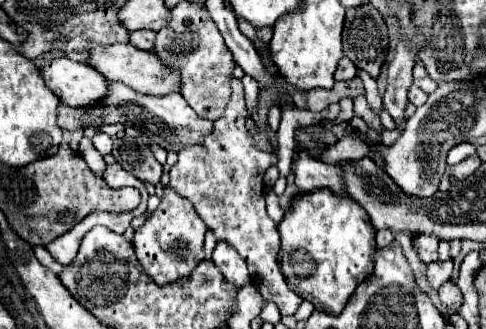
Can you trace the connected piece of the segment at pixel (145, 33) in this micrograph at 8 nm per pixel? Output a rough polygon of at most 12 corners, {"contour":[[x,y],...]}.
{"contour":[[135,30],[129,42],[141,50],[151,50],[153,30]]}

